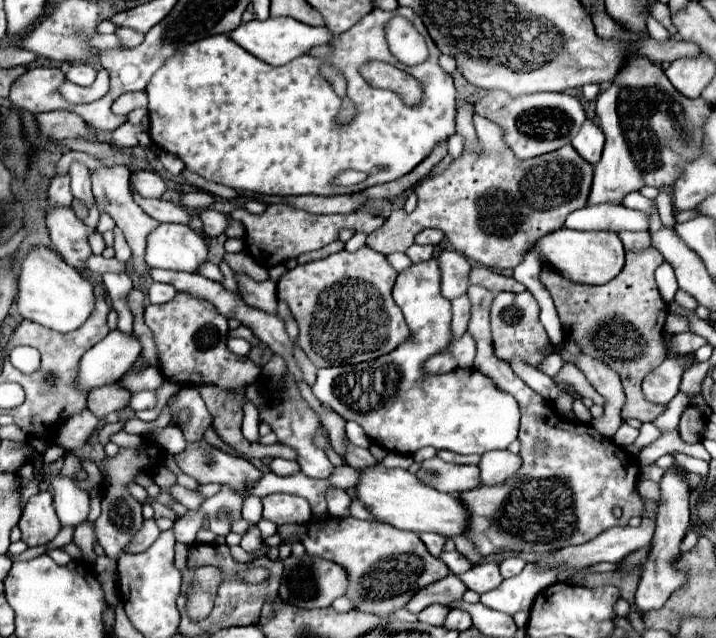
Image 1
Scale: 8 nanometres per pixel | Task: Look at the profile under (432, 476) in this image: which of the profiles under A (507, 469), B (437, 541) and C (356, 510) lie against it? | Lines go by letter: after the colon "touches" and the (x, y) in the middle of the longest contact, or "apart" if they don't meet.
A: touches (479, 474)
B: apart
C: apart

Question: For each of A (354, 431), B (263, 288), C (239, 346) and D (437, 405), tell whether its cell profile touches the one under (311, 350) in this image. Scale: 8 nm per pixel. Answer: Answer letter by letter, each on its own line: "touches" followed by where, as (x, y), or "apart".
A: apart
B: touches (275, 291)
C: apart
D: touches (396, 347)

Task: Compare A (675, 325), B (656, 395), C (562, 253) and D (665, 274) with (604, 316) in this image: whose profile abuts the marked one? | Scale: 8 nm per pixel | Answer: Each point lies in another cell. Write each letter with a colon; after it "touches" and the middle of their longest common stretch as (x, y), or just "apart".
A: touches (664, 321)
B: touches (642, 383)
C: touches (582, 283)
D: touches (657, 284)

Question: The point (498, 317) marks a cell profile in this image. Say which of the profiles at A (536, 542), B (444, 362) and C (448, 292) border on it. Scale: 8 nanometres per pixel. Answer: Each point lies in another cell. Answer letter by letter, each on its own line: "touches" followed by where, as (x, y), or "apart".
A: touches (491, 333)
B: apart
C: apart

